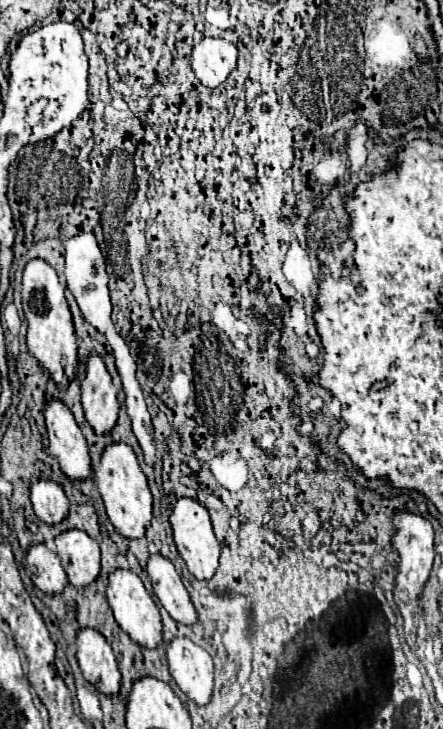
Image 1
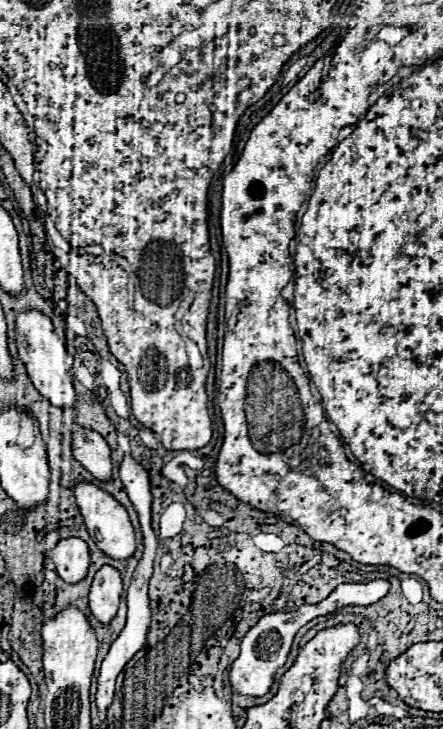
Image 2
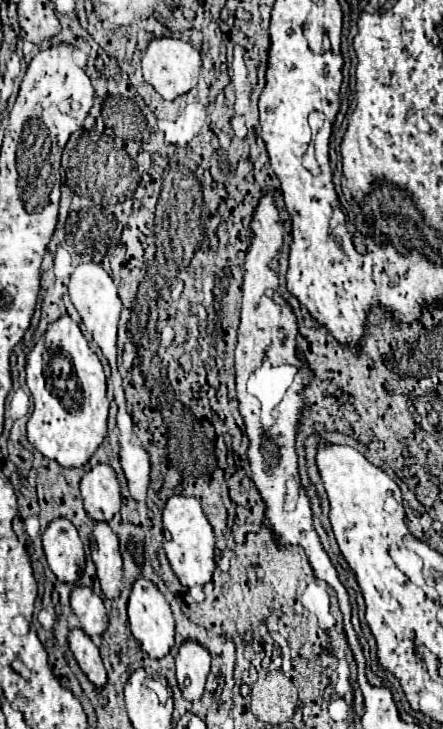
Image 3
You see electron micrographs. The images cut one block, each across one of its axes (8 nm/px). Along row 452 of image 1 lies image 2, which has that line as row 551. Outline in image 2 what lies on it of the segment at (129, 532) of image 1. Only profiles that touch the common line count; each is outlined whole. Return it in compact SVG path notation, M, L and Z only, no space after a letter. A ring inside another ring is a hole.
M78 484L74 496L76 496L76 504L80 506L84 524L88 528L88 532L90 532L90 538L96 542L96 546L106 556L110 556L114 560L128 560L128 558L132 558L132 554L136 550L136 536L134 536L134 528L130 524L126 508L118 500L114 500L108 492L100 490L94 484Z

